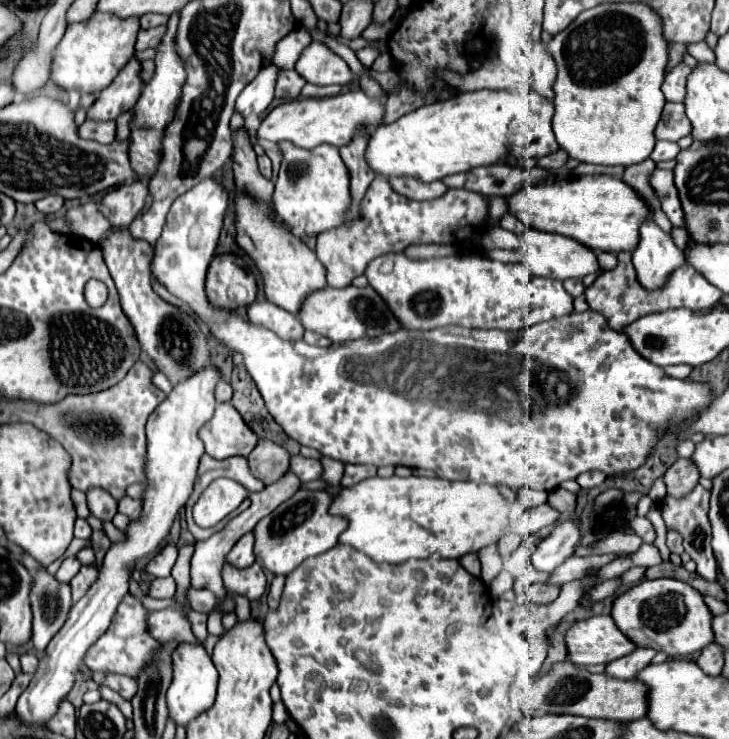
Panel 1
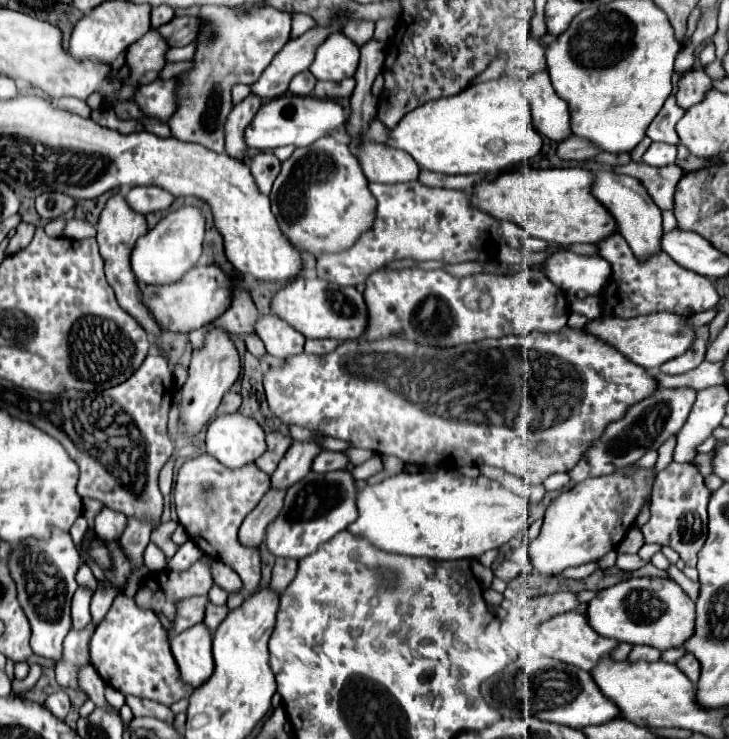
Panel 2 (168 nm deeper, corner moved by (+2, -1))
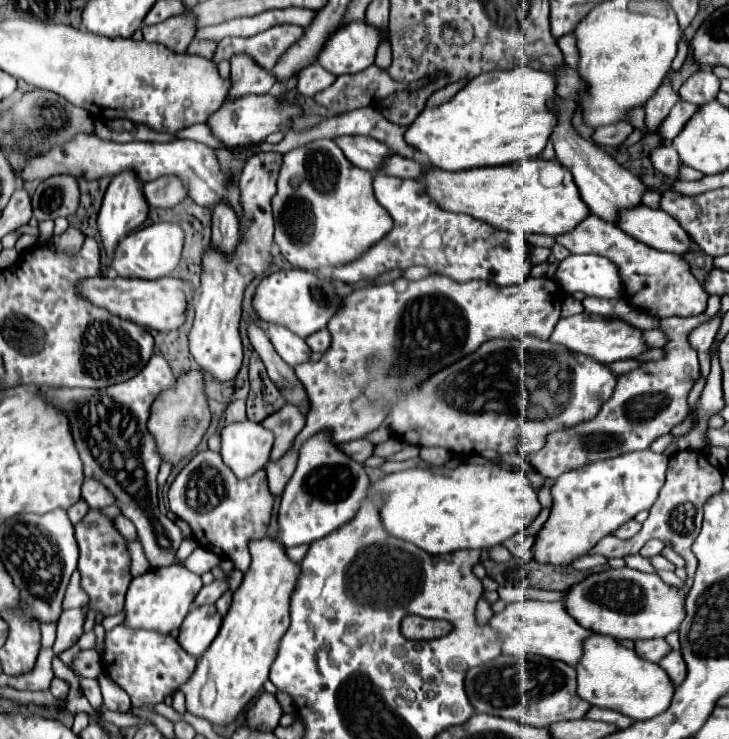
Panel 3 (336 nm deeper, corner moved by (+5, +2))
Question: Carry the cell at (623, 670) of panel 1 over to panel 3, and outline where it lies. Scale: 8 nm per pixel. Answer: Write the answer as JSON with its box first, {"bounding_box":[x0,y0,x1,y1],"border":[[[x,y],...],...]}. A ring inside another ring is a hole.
{"bounding_box":[635,639,671,663],"border":[[[649,639],[649,641],[635,641],[635,653],[645,659],[645,661],[653,661],[659,663],[661,657],[665,657],[665,653],[669,653],[671,647],[665,643],[665,639]]]}

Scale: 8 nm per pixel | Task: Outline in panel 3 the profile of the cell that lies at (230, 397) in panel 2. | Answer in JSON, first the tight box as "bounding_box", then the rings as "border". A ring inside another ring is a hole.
{"bounding_box":[225,399,245,423],"border":[[[237,399],[237,401],[229,403],[227,409],[225,409],[225,419],[227,419],[227,423],[243,421],[245,419],[245,401],[243,399]]]}

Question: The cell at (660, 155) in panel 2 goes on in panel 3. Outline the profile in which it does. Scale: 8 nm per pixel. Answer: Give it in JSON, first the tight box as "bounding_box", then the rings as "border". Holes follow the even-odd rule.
{"bounding_box":[649,145,681,179],"border":[[[659,145],[659,147],[651,149],[649,159],[661,175],[665,175],[669,179],[677,179],[681,161],[679,161],[679,155],[675,153],[675,149],[671,145]]]}

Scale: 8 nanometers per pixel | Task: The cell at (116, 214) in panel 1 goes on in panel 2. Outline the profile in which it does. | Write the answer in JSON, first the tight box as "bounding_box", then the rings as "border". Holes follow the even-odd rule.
{"bounding_box":[126,186,174,214],"border":[[[138,186],[128,190],[126,194],[128,204],[140,212],[140,214],[150,214],[156,210],[166,210],[174,202],[174,196],[170,192],[158,188],[158,186]]]}

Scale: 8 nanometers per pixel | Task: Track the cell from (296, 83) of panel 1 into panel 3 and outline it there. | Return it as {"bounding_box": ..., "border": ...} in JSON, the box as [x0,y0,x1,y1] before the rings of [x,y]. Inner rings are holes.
{"bounding_box":[297,63,335,97],"border":[[[313,63],[307,69],[301,69],[297,75],[297,91],[305,97],[313,97],[317,91],[325,89],[335,81],[335,75],[327,73],[321,65]]]}

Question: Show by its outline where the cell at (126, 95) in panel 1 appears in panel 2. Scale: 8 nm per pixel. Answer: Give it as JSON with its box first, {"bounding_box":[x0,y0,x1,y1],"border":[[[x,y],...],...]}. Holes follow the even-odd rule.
{"bounding_box":[126,30,170,92],"border":[[[154,30],[144,34],[138,42],[134,42],[128,48],[128,58],[126,58],[126,64],[130,64],[132,70],[132,76],[128,78],[126,86],[132,86],[134,92],[134,86],[154,82],[162,72],[162,68],[166,66],[168,50],[170,46],[166,44],[166,40],[162,40],[162,36],[158,36],[158,32]]]}

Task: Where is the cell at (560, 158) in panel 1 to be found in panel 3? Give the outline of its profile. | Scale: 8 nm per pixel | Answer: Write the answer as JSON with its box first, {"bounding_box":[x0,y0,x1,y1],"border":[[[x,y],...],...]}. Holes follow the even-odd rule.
{"bounding_box":[591,121,633,147],"border":[[[623,121],[623,125],[607,125],[603,129],[595,129],[591,139],[601,147],[619,147],[631,131],[633,131],[631,123]]]}

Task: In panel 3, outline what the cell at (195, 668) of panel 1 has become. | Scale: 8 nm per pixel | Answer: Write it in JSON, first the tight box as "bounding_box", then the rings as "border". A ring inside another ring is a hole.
{"bounding_box":[177,605,221,659],"border":[[[203,605],[199,609],[191,609],[179,627],[177,643],[195,659],[199,659],[211,641],[215,639],[217,631],[221,627],[221,617],[215,609],[215,605]]]}

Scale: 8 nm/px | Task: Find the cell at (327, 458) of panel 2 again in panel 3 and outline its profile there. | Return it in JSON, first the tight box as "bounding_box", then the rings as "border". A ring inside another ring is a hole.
{"bounding_box":[339,439,373,463],"border":[[[355,439],[355,441],[349,441],[349,443],[339,445],[339,449],[341,449],[345,455],[349,455],[353,461],[363,463],[367,457],[371,457],[371,453],[373,453],[373,443],[365,441],[365,439]]]}

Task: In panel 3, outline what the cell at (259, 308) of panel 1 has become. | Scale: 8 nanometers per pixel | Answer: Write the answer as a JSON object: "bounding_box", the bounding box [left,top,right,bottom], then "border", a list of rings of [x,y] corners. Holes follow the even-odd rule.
{"bounding_box":[267,325,311,367],"border":[[[267,325],[267,335],[269,335],[275,351],[279,353],[279,357],[283,361],[287,361],[287,365],[295,367],[295,365],[309,361],[311,349],[307,347],[305,339],[295,335],[291,329],[287,329],[283,325]]]}

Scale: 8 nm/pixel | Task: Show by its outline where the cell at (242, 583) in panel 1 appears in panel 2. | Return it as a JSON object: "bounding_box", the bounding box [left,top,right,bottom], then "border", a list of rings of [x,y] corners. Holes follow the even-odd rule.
{"bounding_box":[172,454,270,594],"border":[[[200,454],[198,458],[190,458],[180,466],[172,490],[178,520],[186,528],[190,540],[194,540],[194,544],[198,544],[204,554],[212,558],[218,556],[220,562],[236,570],[248,594],[256,592],[260,584],[260,550],[238,544],[238,528],[246,514],[268,492],[268,488],[270,476],[262,472],[256,464],[246,464],[232,470],[214,460],[214,456]]]}

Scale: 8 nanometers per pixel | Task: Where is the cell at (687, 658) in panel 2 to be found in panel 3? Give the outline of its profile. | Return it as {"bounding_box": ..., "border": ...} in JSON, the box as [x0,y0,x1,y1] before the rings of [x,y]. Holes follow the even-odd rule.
{"bounding_box":[659,651,687,685],"border":[[[681,651],[667,653],[659,661],[659,665],[667,671],[667,675],[671,677],[671,681],[675,681],[675,685],[681,685],[685,681],[685,677],[687,677],[687,665],[685,665],[685,661],[681,657]]]}

